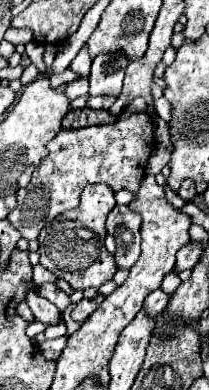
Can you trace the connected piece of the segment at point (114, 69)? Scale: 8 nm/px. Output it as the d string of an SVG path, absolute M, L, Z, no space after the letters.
M97 54L93 58L91 74L89 74L89 94L91 96L119 96L123 86L123 74L129 62L121 54Z

